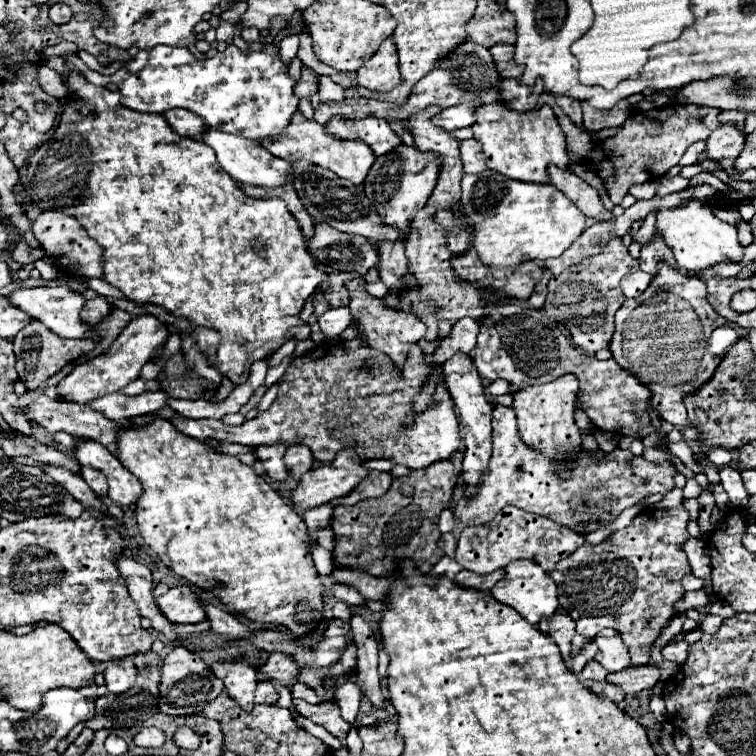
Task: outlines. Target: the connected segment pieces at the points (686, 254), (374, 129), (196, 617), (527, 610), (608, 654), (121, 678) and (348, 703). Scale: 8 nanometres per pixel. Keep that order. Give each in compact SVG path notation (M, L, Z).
M692 200L676 208L658 208L656 218L656 228L666 240L666 244L672 248L680 268L688 272L698 272L706 266L714 266L720 262L742 262L744 246L738 242L736 228L718 220L712 210L700 200Z
M332 116L324 124L324 130L326 130L326 134L332 134L340 140L362 140L374 150L376 156L382 156L388 150L402 144L398 136L396 136L396 142L392 142L394 132L388 126L388 122L378 120L374 116L370 116L370 120L348 120L348 118Z
M174 586L164 596L156 598L162 614L174 624L196 624L206 620L206 604L190 586Z
M516 560L516 562L510 562L504 570L506 570L506 578L492 588L492 596L498 602L512 606L530 624L538 624L540 618L548 618L556 612L556 608L558 608L556 584L538 566L538 562L534 562L534 560Z
M610 632L606 636L596 636L594 644L598 646L596 662L600 662L608 672L618 672L630 666L630 654L628 648L622 642L622 636L618 632Z
M122 660L116 664L110 664L104 670L104 678L106 678L106 688L112 694L122 694L126 690L130 690L134 686L136 680L136 666L132 660Z
M346 683L335 692L335 701L340 708L341 716L351 725L357 717L361 700L360 689L355 683Z

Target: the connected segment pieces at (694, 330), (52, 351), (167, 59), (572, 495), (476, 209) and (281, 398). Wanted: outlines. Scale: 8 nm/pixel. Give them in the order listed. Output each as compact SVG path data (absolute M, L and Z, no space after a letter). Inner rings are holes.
M658 262L658 272L650 282L648 290L636 298L628 300L628 310L632 310L632 318L628 322L636 322L636 326L644 326L644 334L656 334L656 346L660 346L660 354L648 354L644 362L636 362L636 358L628 358L628 350L624 350L624 342L620 346L610 346L612 358L636 376L646 386L660 384L684 384L686 394L698 390L720 364L720 356L712 356L708 350L708 336L720 324L726 324L722 316L718 316L706 300L706 284L698 276L684 274L682 270ZM664 350L668 350L668 358L664 358Z
M32 318L16 336L14 336L14 354L16 354L16 372L26 382L26 388L38 388L44 384L54 372L58 372L64 364L72 362L74 358L94 350L94 340L80 338L80 340L66 340L50 332L40 320Z
M158 44L150 50L148 62L138 74L118 70L116 78L122 104L130 110L162 114L170 108L186 108L198 114L206 126L214 130L256 142L280 136L292 114L298 110L298 98L292 94L296 82L286 76L286 66L278 56L278 46L244 54L230 44L214 58L198 60L190 50Z
M494 406L492 412L492 458L490 458L490 472L482 474L480 484L476 486L476 492L468 498L466 494L454 504L452 512L454 516L464 524L464 526L478 526L484 522L490 522L504 506L516 506L526 512L550 518L556 524L568 526L576 530L578 534L590 534L596 528L610 526L614 518L634 506L636 502L644 500L646 496L652 494L666 494L674 488L674 474L676 468L670 462L664 464L654 464L644 460L642 456L634 456L630 450L614 448L610 454L606 454L602 460L596 460L588 450L582 450L578 454L578 464L568 462L568 460L548 460L540 450L530 448L528 444L522 442L520 432L516 428L516 412L510 406Z
M494 170L462 176L462 210L476 228L474 246L484 264L514 266L522 260L560 256L586 230L586 216L554 184L520 182Z
M354 338L350 342L336 340L296 356L280 378L276 400L254 420L242 426L226 426L220 420L192 420L178 414L172 418L172 424L186 436L200 440L214 438L218 442L246 446L302 444L312 450L314 460L320 464L330 464L342 448L354 446L360 458L390 458L394 464L418 470L436 460L450 458L450 454L460 448L458 418L442 380L436 382L432 404L428 404L422 414L416 414L410 426L404 422L412 412L414 396L424 388L430 374L432 366L426 364L418 344L410 344L406 364L398 370L388 356L368 346L364 338Z

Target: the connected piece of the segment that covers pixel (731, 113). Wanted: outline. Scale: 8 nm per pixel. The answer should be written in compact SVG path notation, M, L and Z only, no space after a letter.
M720 110L718 120L720 120L722 124L724 124L724 122L734 122L734 124L738 124L740 128L744 128L744 112L740 112L740 110Z

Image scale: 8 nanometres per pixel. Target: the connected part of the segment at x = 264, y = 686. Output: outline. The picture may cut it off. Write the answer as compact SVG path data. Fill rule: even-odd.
M258 682L256 704L274 704L278 700L278 692L272 682Z

